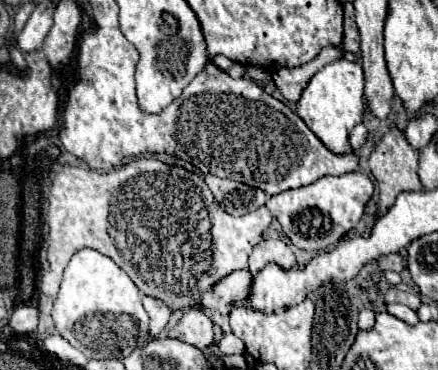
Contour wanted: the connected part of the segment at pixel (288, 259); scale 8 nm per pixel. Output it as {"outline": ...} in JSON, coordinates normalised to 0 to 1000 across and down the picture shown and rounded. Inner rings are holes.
{"outline":[[[600,646],[582,662],[568,695],[568,732],[582,738],[610,711],[632,711],[642,722],[674,722],[674,684],[646,646]]]}

